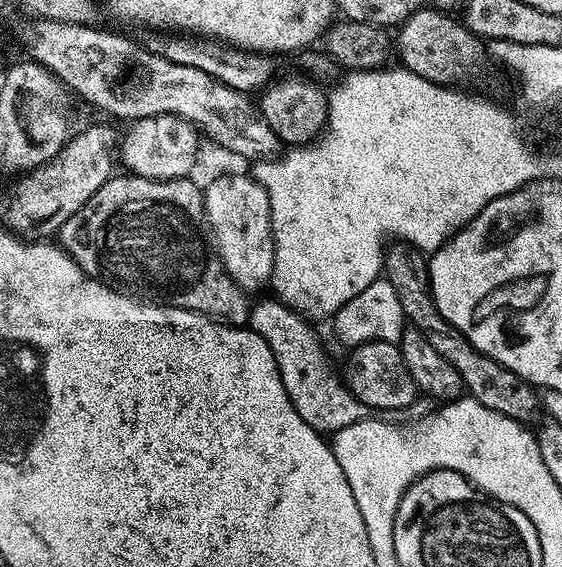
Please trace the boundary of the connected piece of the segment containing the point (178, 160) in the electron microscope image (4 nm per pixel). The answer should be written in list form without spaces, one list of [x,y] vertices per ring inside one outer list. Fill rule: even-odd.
[[[156,114],[134,119],[128,126],[129,130],[119,142],[119,160],[128,173],[134,177],[159,180],[187,176],[201,145],[201,134],[195,124],[177,114]]]

